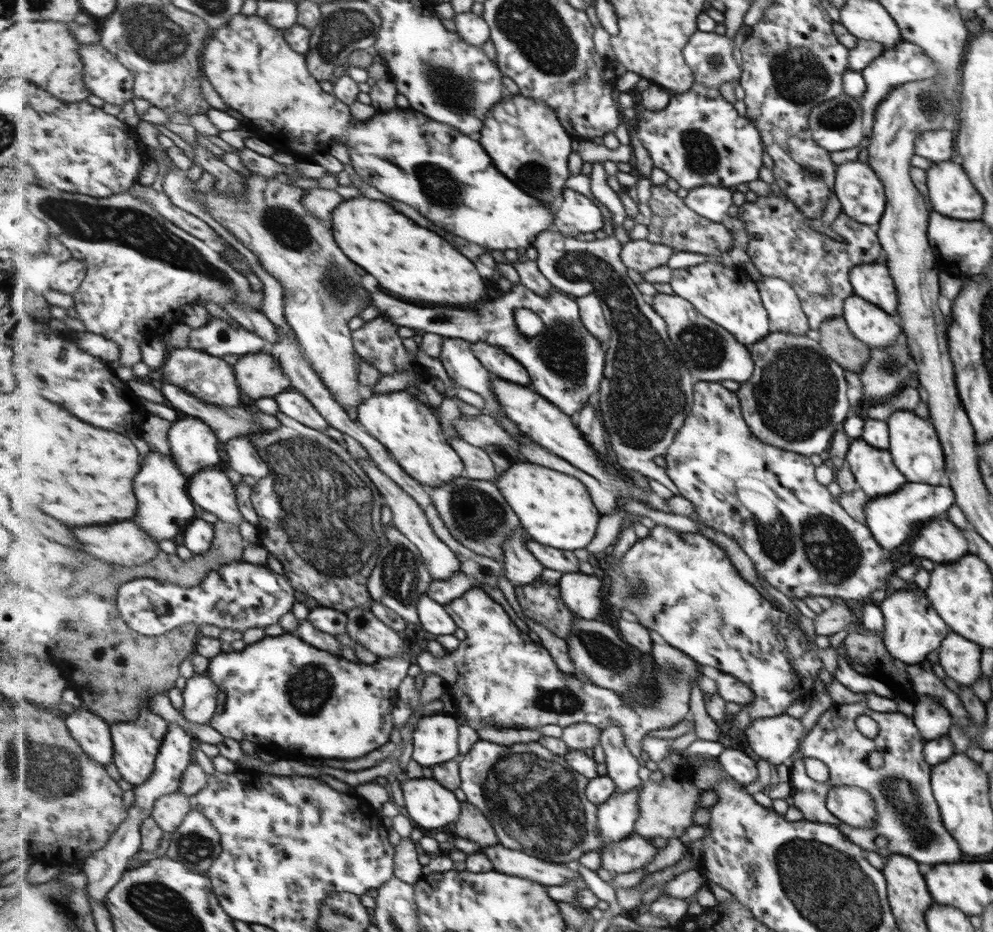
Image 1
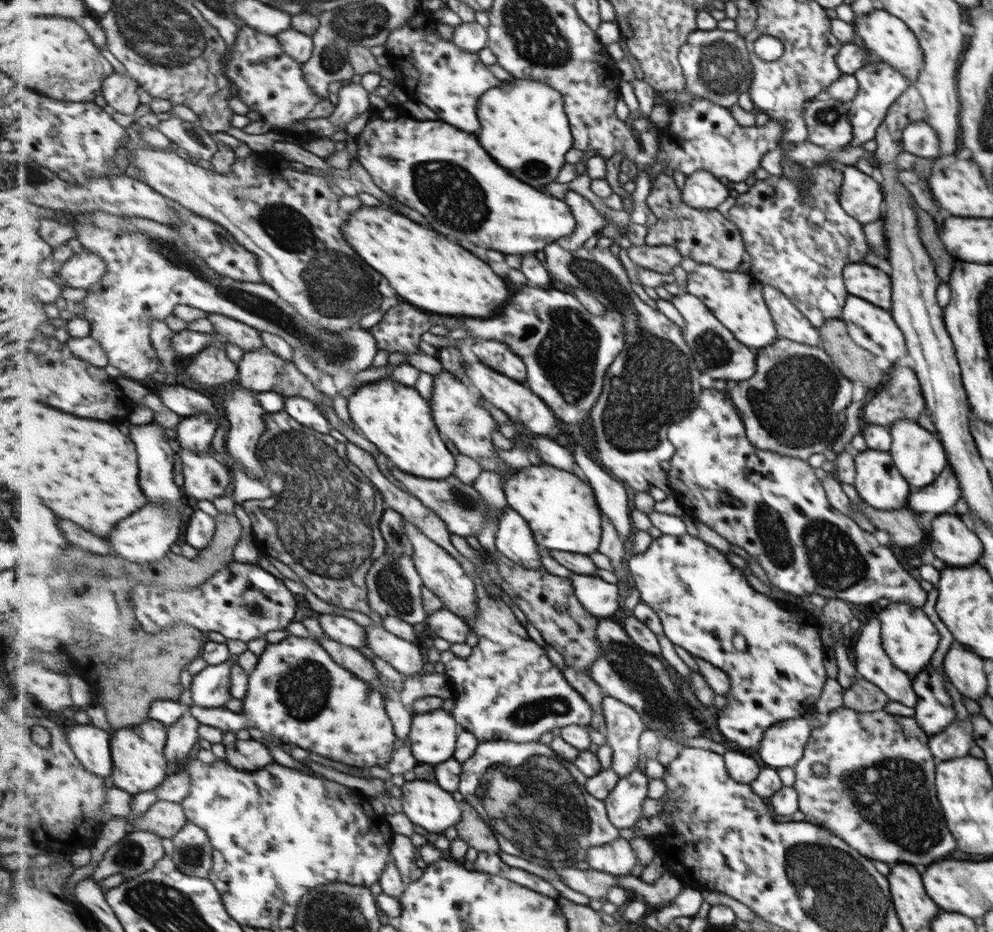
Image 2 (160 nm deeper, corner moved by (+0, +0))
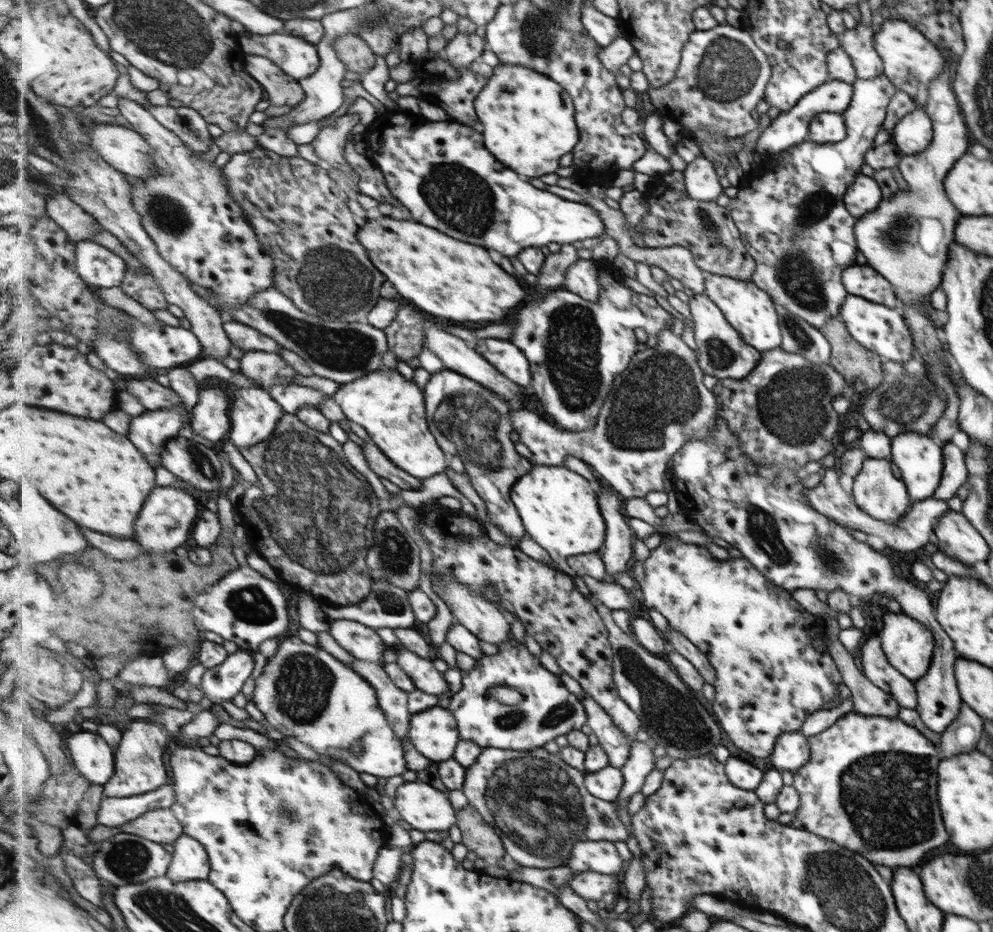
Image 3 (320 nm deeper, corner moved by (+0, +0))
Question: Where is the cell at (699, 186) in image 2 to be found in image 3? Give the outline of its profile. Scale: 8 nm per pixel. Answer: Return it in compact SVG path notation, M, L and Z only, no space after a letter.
M702 156L686 165L683 171L688 195L695 200L715 201L723 190L718 181L719 170Z

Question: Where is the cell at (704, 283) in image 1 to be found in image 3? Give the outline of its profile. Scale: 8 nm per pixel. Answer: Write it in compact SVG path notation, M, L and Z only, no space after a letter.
M702 270L704 294L717 304L728 323L732 325L745 342L756 348L760 353L780 346L781 326L775 309L775 302L769 300L764 289L757 288L750 279L737 280L736 277L717 276Z

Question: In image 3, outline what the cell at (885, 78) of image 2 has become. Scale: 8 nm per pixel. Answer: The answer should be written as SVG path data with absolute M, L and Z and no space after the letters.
M883 73L869 80L855 78L852 83L852 101L842 113L845 129L848 130L842 141L819 144L805 140L775 153L775 156L764 155L766 161L763 167L767 168L765 178L769 176L767 180L771 180L775 186L763 186L761 167L756 165L750 173L741 176L735 197L730 198L726 205L729 212L733 212L733 220L737 220L737 228L741 228L741 236L745 236L745 244L749 244L748 254L756 262L750 281L757 288L764 289L775 304L788 309L795 316L801 317L801 320L808 321L818 330L831 316L837 317L839 314L839 306L843 306L844 298L848 295L841 284L842 270L856 264L856 219L844 207L844 192L854 182L860 166L864 164L865 153L873 148L873 138L883 126L889 100L896 90L896 86Z

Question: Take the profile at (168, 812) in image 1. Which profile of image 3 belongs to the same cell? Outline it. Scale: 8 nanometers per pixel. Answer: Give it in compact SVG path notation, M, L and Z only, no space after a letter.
M172 807L157 808L146 812L122 826L121 832L134 834L157 842L158 844L174 845L174 842L184 834L181 821L174 815Z

